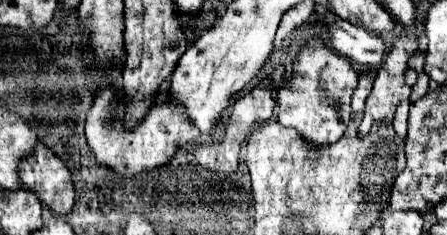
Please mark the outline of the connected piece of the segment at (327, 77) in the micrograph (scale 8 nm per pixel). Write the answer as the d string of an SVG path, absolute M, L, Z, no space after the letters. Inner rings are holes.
M309 38L293 62L291 76L279 90L279 122L297 128L315 146L337 142L351 120L351 94L357 80L359 74L345 56L325 46L321 38Z

